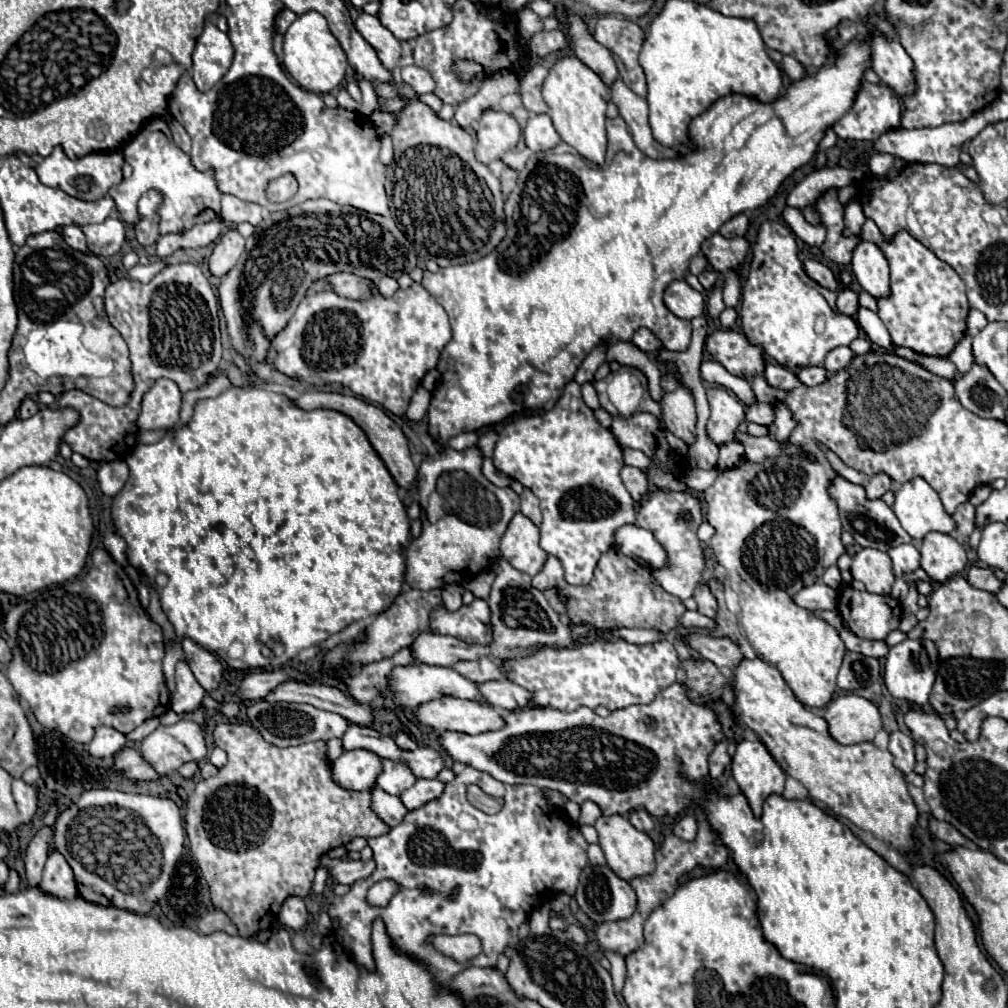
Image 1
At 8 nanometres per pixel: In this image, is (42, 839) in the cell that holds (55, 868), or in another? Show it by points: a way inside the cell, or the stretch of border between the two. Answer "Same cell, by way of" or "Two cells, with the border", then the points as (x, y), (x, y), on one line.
Two cells, with the border (39, 887), (39, 884), (42, 880), (42, 873), (47, 858), (49, 857), (51, 848)

